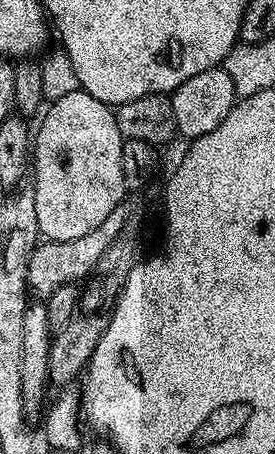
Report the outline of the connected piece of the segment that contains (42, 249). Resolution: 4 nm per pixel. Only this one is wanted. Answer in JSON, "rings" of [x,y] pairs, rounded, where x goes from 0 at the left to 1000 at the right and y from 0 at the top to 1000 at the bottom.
{"rings":[[[473,449],[429,452],[411,465],[396,465],[396,482],[367,491],[367,500],[324,509],[324,518],[295,518],[295,526],[236,526],[233,531],[160,529],[116,553],[113,575],[102,579],[98,623],[109,643],[131,645],[131,656],[167,659],[182,654],[207,632],[225,628],[265,628],[327,612],[345,597],[345,584],[396,551],[411,531],[425,526],[429,513],[458,496],[458,487],[476,478],[484,460]]]}

